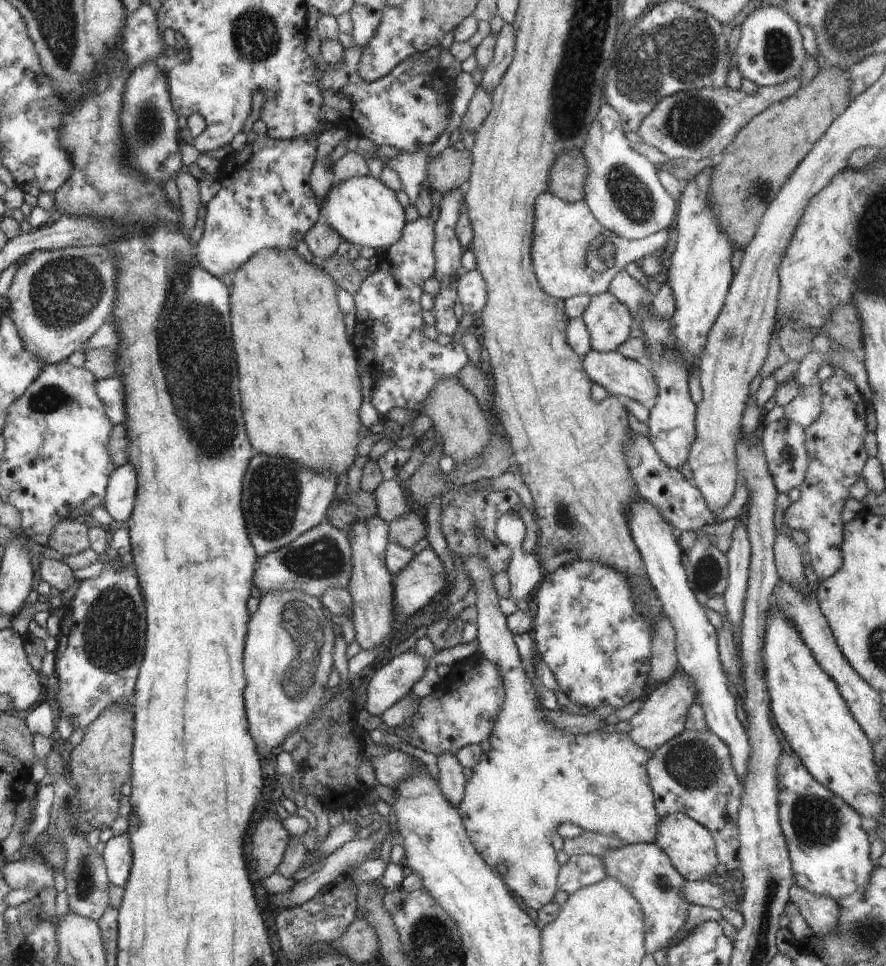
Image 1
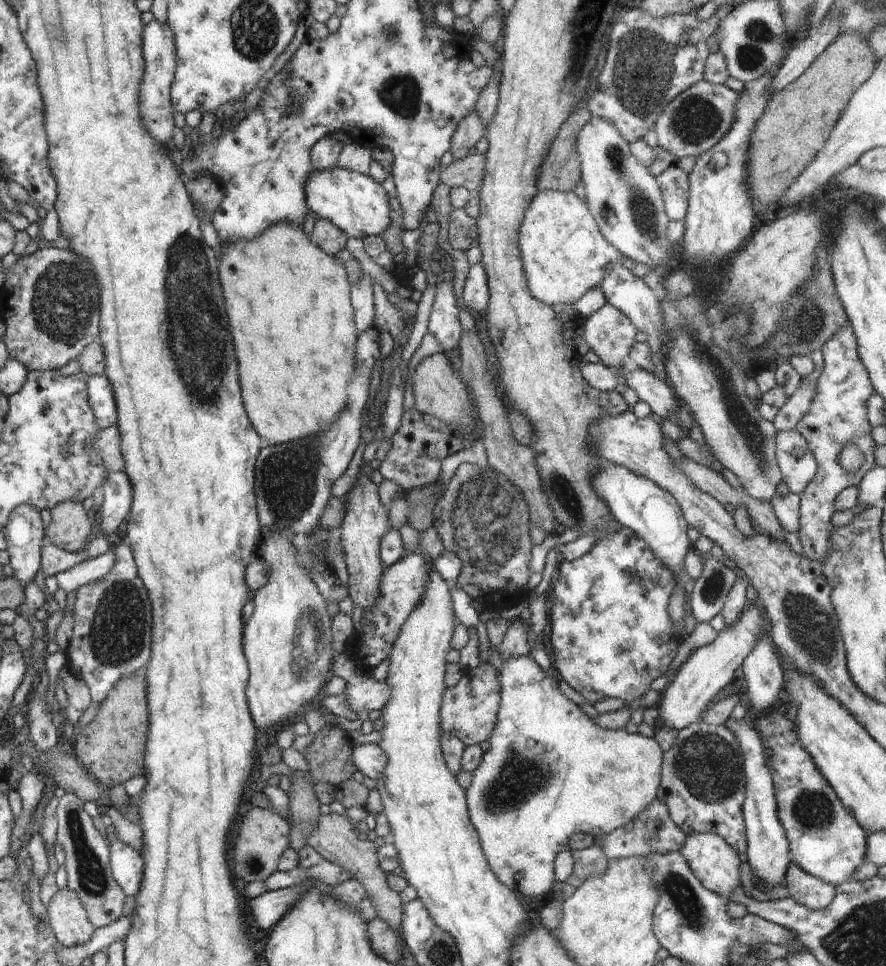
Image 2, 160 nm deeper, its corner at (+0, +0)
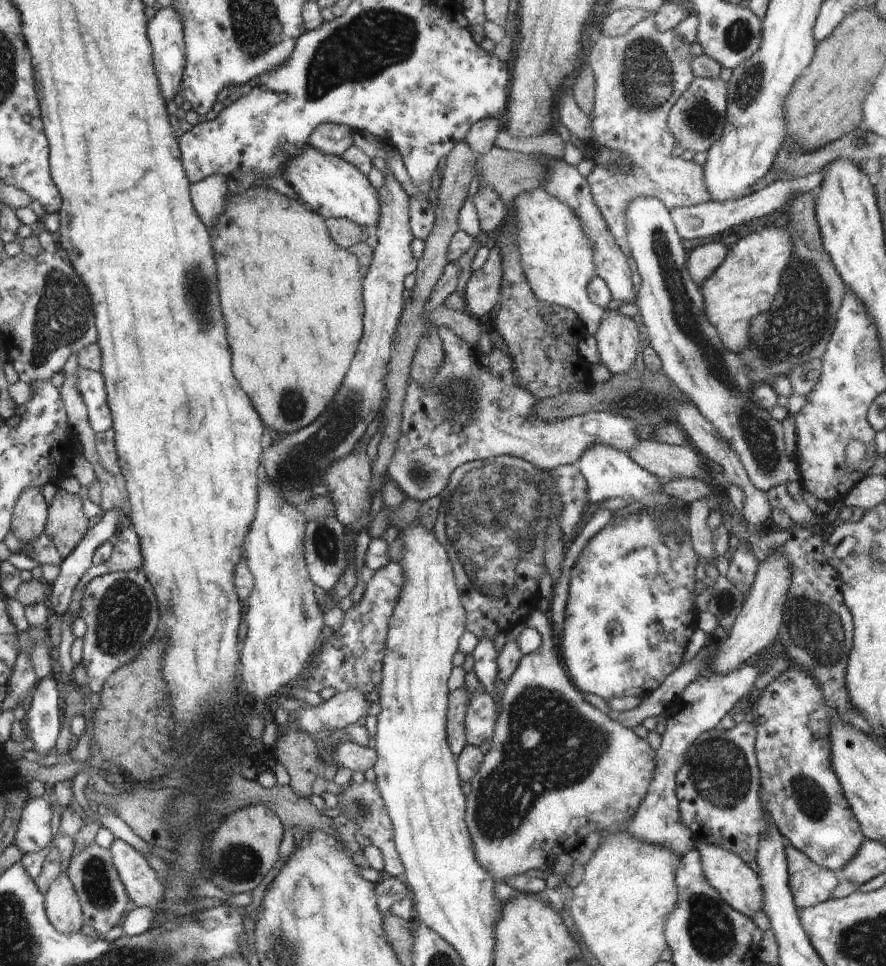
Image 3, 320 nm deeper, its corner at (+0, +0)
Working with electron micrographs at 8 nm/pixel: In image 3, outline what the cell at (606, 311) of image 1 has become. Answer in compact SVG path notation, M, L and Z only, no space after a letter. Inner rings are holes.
M606 309L595 334L601 362L612 375L624 375L634 368L636 356L642 349L640 333L633 315L622 315Z

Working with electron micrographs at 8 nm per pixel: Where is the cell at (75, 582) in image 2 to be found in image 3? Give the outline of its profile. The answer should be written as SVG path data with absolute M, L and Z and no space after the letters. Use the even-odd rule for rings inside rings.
M125 527L120 530L118 537L113 540L111 557L104 564L112 573L114 571L141 571L140 539L132 527Z

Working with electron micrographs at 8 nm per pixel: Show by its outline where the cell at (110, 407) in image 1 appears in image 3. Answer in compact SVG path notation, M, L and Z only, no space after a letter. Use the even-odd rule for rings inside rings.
M79 366L76 386L87 408L90 426L96 433L113 428L113 418L108 406L107 392L102 373Z

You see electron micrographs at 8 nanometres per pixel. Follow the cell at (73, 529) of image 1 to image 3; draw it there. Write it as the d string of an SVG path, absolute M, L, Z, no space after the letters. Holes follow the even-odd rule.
M61 488L47 507L44 533L51 538L64 560L78 546L93 520L82 511L81 497Z

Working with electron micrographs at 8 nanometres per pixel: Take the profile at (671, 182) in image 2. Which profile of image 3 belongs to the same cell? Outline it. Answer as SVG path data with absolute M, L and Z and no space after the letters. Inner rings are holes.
M648 16L622 36L599 36L588 54L587 60L592 67L596 84L595 103L588 113L593 130L589 142L593 148L608 148L618 152L622 157L614 164L596 163L585 179L588 181L596 206L610 227L611 235L627 256L631 256L631 252L627 243L626 210L637 197L656 197L669 210L674 207L691 207L711 200L704 182L703 166L693 160L687 161L672 155L677 140L672 136L667 123L671 106L674 106L695 78L691 71L694 57L690 54L690 47L691 45L675 33L675 28L660 32L653 21L653 16Z

